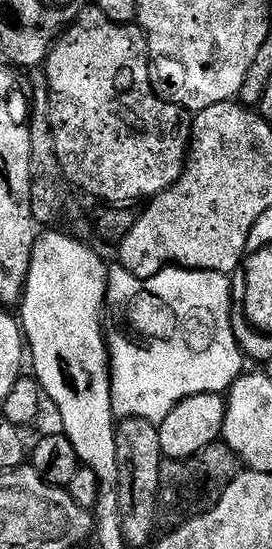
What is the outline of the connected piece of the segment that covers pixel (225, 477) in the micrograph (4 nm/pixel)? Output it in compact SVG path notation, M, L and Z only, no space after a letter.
M224 444L203 448L203 452L195 452L195 456L184 461L162 461L157 489L157 521L160 529L165 532L177 530L183 524L208 512L238 473L238 456L231 447Z

